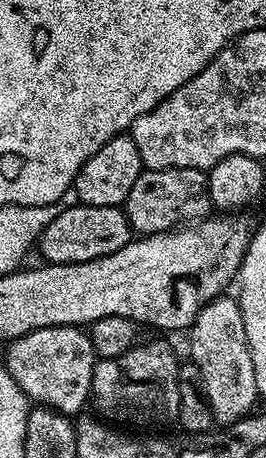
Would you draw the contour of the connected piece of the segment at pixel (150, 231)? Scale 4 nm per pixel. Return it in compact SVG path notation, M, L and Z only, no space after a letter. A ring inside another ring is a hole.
M157 169L143 170L137 177L133 189L129 189L129 197L125 204L127 219L131 222L132 232L140 236L156 235L162 231L173 231L199 220L208 218L213 208L209 197L207 172L197 169Z

